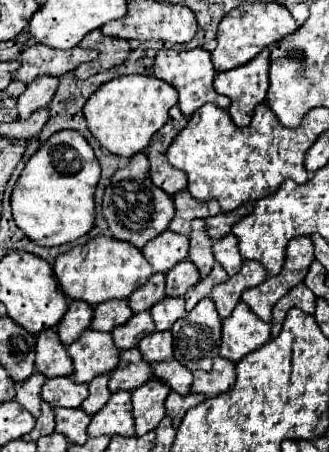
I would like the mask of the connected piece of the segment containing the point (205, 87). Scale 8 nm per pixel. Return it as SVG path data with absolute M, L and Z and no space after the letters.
M203 48L189 50L189 52L177 52L177 50L161 50L157 52L155 66L153 66L155 78L171 84L179 92L179 108L181 112L189 118L197 108L201 108L207 102L213 102L219 108L229 108L231 100L227 96L221 96L213 90L213 80L215 80L215 68L211 64L211 54Z

